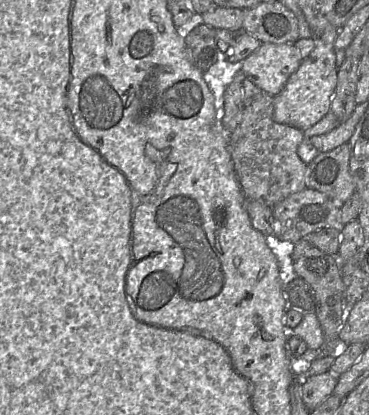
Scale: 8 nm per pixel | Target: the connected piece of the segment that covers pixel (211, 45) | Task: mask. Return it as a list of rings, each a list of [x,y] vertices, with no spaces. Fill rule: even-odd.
[[[197,23],[185,37],[185,45],[191,62],[203,73],[218,60],[225,60],[216,45],[215,29]]]

